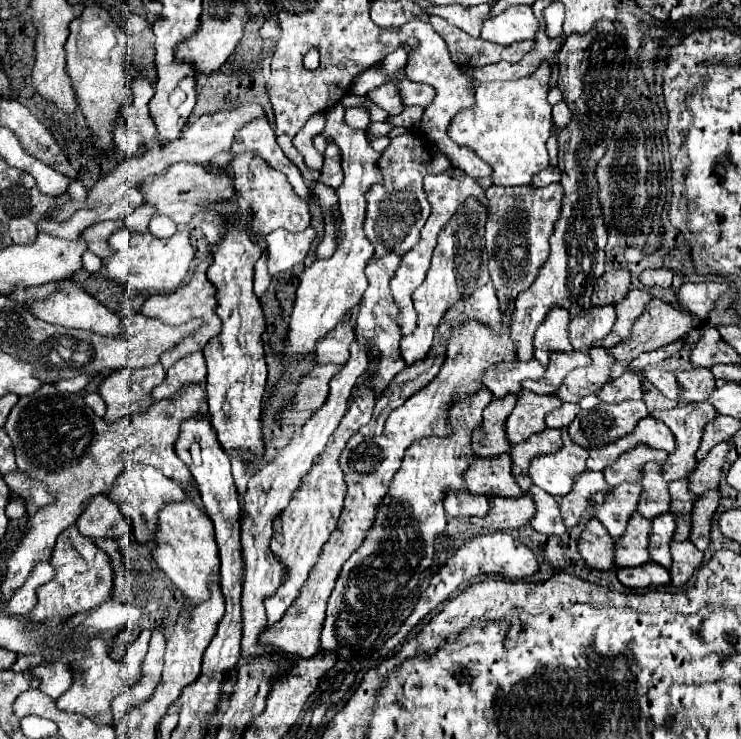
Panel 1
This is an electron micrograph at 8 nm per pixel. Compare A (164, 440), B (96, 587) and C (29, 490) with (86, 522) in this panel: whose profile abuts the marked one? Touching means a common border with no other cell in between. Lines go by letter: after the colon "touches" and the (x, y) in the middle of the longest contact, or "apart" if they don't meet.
A: touches (86, 506)
B: touches (82, 533)
C: apart

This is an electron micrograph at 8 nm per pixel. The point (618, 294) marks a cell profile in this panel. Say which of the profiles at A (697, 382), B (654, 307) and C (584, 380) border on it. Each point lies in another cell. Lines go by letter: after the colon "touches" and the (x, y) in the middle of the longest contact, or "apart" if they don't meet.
A: apart
B: apart
C: apart

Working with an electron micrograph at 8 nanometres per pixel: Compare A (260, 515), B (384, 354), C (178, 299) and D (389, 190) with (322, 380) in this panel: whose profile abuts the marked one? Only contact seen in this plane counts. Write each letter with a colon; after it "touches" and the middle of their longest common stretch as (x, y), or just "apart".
A: touches (327, 395)
B: apart
C: apart
D: apart

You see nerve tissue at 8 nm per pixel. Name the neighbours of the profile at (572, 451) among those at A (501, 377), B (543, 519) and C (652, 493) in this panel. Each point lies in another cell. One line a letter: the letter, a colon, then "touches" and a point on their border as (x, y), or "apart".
A: apart
B: touches (546, 491)
C: apart

